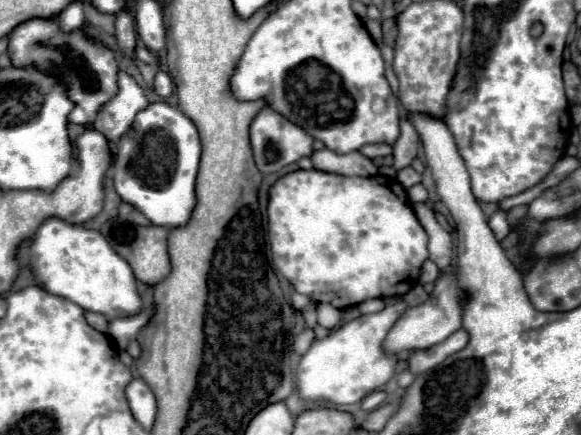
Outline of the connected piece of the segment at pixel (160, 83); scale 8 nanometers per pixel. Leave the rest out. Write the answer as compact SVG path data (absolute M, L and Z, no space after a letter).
M157 72L155 74L155 82L153 82L153 90L159 94L159 96L163 96L163 98L167 98L171 92L173 92L173 80L171 80L171 76L169 74L165 74L165 72Z

